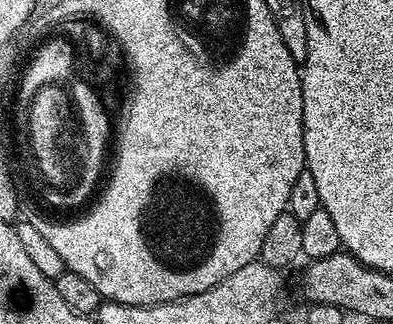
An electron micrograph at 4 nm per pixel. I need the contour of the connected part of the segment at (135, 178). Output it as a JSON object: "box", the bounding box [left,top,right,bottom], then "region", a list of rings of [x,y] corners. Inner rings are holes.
{"box":[33,20,305,305],"region":[[[277,20],[264,24],[250,21],[250,26],[252,28],[247,31],[247,47],[243,47],[243,55],[239,55],[239,59],[235,59],[235,63],[231,63],[231,67],[219,67],[219,71],[211,71],[211,67],[203,67],[203,63],[195,63],[195,59],[191,59],[191,55],[187,55],[187,51],[183,51],[183,47],[179,47],[179,39],[175,39],[175,35],[171,35],[171,23],[111,23],[111,27],[115,27],[115,31],[119,31],[119,39],[123,39],[123,43],[127,43],[127,51],[131,51],[131,59],[135,59],[135,99],[131,99],[131,107],[127,107],[128,115],[123,115],[123,135],[119,135],[119,139],[123,139],[123,151],[119,151],[119,171],[115,171],[115,183],[111,183],[111,191],[107,191],[107,195],[103,195],[103,203],[94,203],[91,207],[91,219],[83,219],[83,223],[71,223],[71,227],[54,219],[46,222],[39,221],[33,225],[33,229],[39,230],[45,237],[45,241],[49,241],[49,245],[53,245],[54,251],[61,257],[64,268],[77,273],[77,277],[85,277],[85,281],[89,281],[89,285],[93,285],[93,289],[97,289],[97,293],[104,300],[117,301],[121,305],[161,305],[161,301],[177,301],[181,297],[189,297],[193,293],[205,293],[205,289],[213,289],[218,283],[225,281],[225,277],[237,273],[237,269],[245,269],[245,265],[256,262],[259,259],[261,245],[265,245],[265,236],[269,233],[273,221],[277,221],[277,217],[281,217],[287,211],[293,181],[297,181],[297,177],[305,170],[301,67],[300,64],[293,61],[289,49],[285,49],[285,41],[281,41],[281,33],[277,29]]]}

